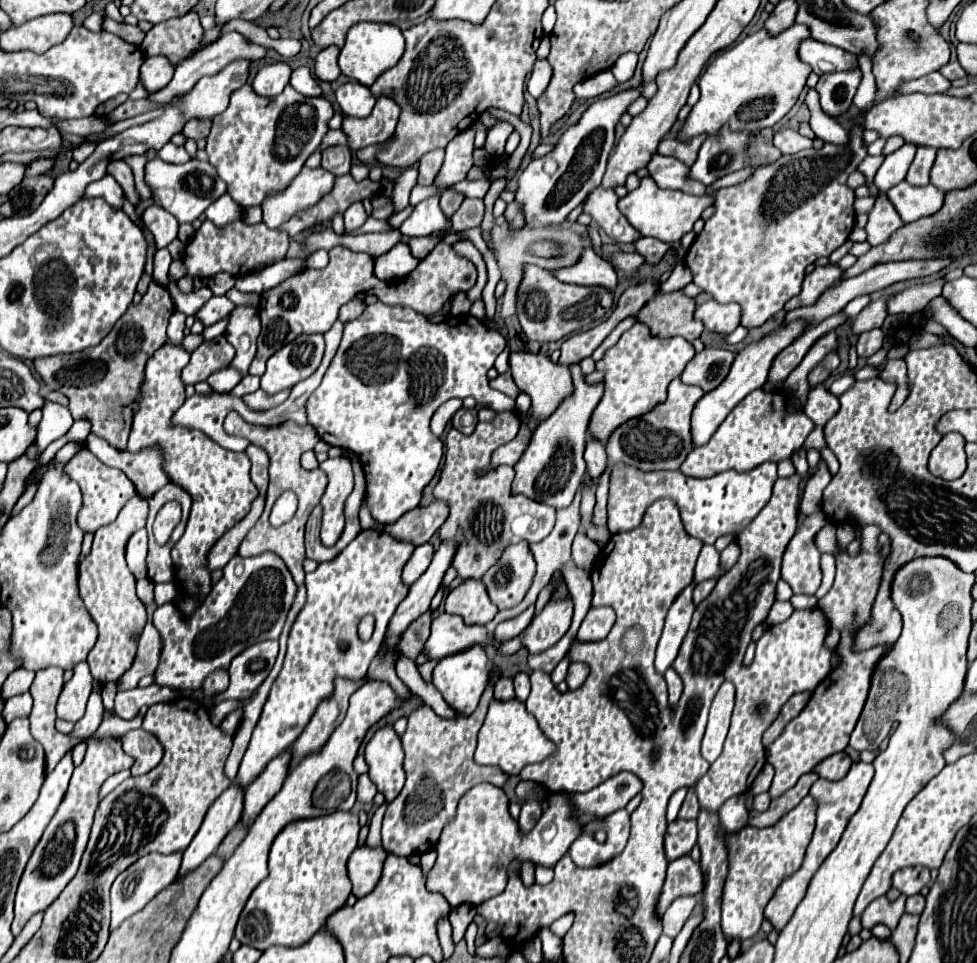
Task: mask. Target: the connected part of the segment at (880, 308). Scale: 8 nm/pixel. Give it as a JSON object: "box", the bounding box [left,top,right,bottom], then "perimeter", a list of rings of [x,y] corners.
{"box":[853,297,887,333],"perimeter":[[[881,297],[881,299],[873,301],[871,305],[867,305],[857,315],[857,319],[853,323],[853,331],[855,333],[863,333],[863,331],[869,331],[873,327],[881,327],[885,317],[887,317],[887,297]]]}

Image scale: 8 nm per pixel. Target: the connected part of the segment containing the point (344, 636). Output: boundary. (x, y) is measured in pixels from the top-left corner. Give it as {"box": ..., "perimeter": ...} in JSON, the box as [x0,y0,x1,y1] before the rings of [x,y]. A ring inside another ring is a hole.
{"box":[235,531,413,789],"perimeter":[[[361,531],[335,559],[321,563],[313,573],[307,573],[305,577],[305,585],[307,585],[307,603],[301,609],[301,613],[297,615],[297,621],[291,629],[289,635],[289,643],[287,643],[287,655],[285,655],[285,663],[283,669],[279,673],[279,677],[275,679],[269,699],[263,707],[261,719],[253,731],[251,743],[245,751],[245,757],[241,761],[239,773],[235,777],[235,783],[241,789],[247,789],[267,767],[267,763],[275,757],[279,757],[283,751],[287,751],[295,739],[303,733],[305,725],[311,721],[311,717],[315,715],[317,707],[321,701],[329,699],[335,691],[335,679],[347,679],[347,681],[359,681],[359,677],[363,679],[367,675],[367,669],[371,665],[371,661],[375,659],[375,655],[381,649],[389,619],[393,617],[395,609],[399,607],[399,603],[407,597],[409,587],[403,585],[401,581],[401,569],[407,563],[407,559],[413,553],[413,545],[403,543],[403,541],[395,541],[391,539],[385,531]],[[363,615],[375,615],[375,633],[371,637],[371,641],[367,643],[359,643],[357,641],[357,625],[361,621]],[[341,643],[347,643],[347,649],[339,649]]]}

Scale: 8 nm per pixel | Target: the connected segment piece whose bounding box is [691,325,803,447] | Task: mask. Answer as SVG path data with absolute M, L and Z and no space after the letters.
M787 325L787 329L779 329L779 333L771 333L767 337L763 337L761 341L757 343L751 343L747 345L733 361L731 365L731 371L729 375L723 379L723 385L715 387L713 391L705 393L701 401L697 401L695 409L693 409L693 415L691 415L691 439L693 439L693 445L695 447L701 447L701 445L707 445L707 441L713 437L713 433L719 429L719 425L725 421L725 417L755 389L763 387L765 381L767 381L767 373L769 373L769 367L771 367L771 361L775 359L775 355L779 351L783 351L789 341L795 341L795 337L803 333L803 325Z

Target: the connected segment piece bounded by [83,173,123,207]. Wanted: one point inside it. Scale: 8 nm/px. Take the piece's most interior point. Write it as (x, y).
(108, 188)

